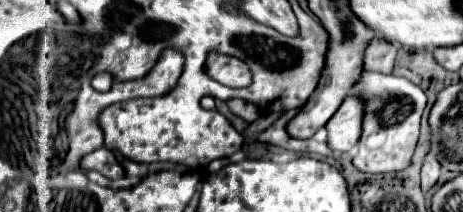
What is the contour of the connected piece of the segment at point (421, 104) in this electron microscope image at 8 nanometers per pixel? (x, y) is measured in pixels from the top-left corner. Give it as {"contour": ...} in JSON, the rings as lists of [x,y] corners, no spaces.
{"contour":[[[363,70],[349,94],[363,102],[363,132],[353,152],[353,166],[367,174],[387,174],[405,168],[417,146],[419,120],[427,106],[423,90],[399,76]]]}

